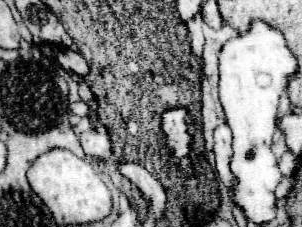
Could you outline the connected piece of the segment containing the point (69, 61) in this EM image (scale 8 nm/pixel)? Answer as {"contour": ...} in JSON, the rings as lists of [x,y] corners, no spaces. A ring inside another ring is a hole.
{"contour":[[[65,48],[60,51],[57,61],[64,70],[72,70],[78,76],[86,76],[90,72],[90,64],[84,60],[84,56],[78,50]]]}

